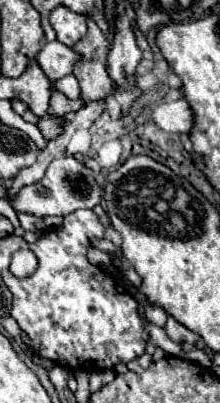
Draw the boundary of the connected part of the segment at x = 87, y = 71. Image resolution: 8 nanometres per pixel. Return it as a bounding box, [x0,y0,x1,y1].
[73,20,113,104]

